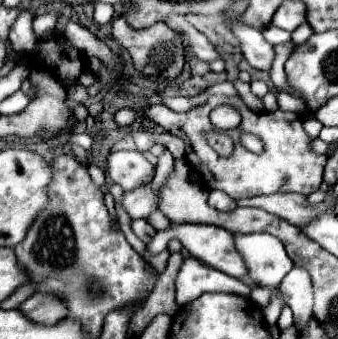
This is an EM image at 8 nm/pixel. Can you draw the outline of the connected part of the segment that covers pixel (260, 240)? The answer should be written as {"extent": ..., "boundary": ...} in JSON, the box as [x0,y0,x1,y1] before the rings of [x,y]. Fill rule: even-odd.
{"extent":[233,234,293,286],"boundary":[[[233,234],[233,238],[235,250],[245,260],[247,274],[257,286],[279,286],[285,274],[293,268],[285,246],[271,234]]]}

